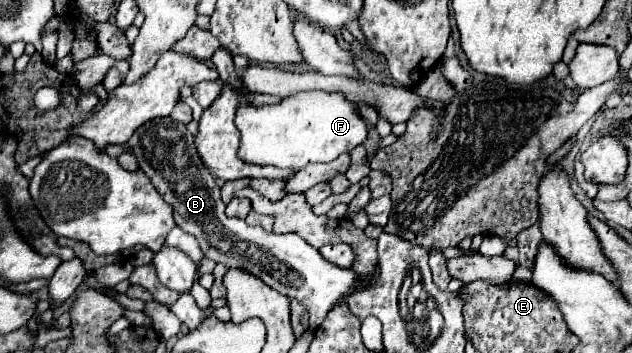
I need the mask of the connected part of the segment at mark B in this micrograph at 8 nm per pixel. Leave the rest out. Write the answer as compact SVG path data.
M170 116L148 120L124 146L110 146L106 150L112 158L118 158L122 152L132 152L136 156L140 170L150 178L158 194L174 208L176 224L198 240L206 258L222 262L226 268L250 272L280 294L296 298L310 314L310 328L322 324L334 302L344 302L356 292L356 274L348 268L334 268L330 262L322 260L320 252L306 244L298 234L266 232L262 226L248 226L240 218L228 218L224 214L220 188L210 172L202 168L202 160L198 160L194 148L194 136L184 124L178 124Z

